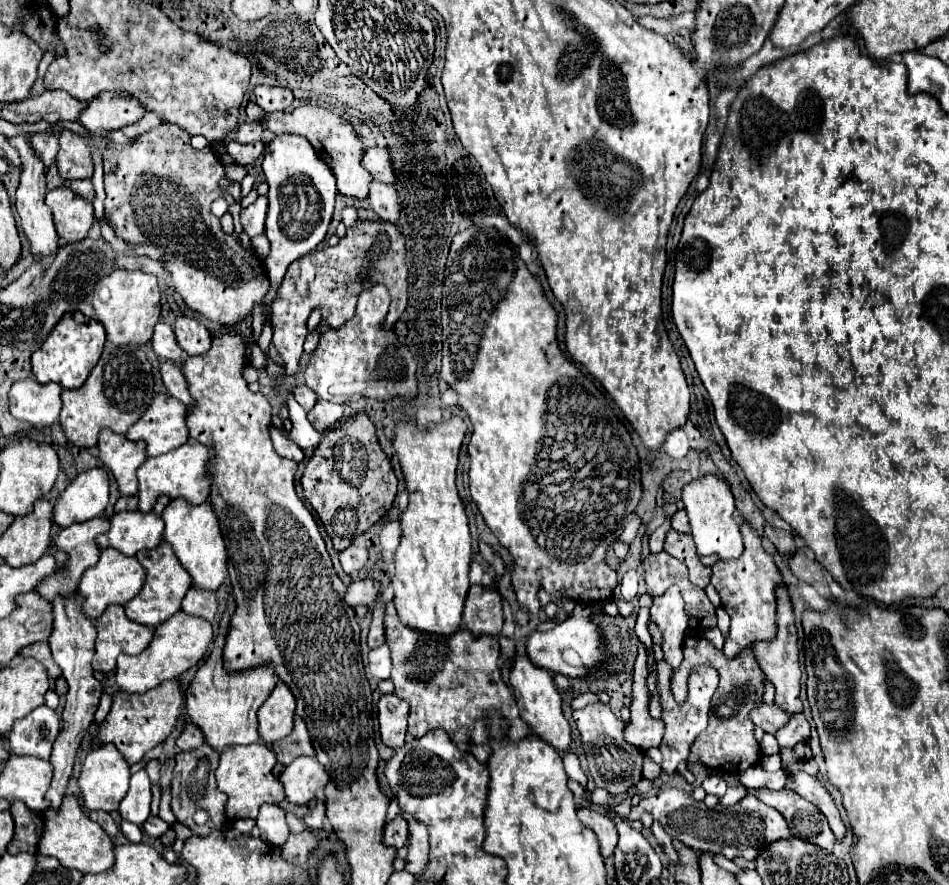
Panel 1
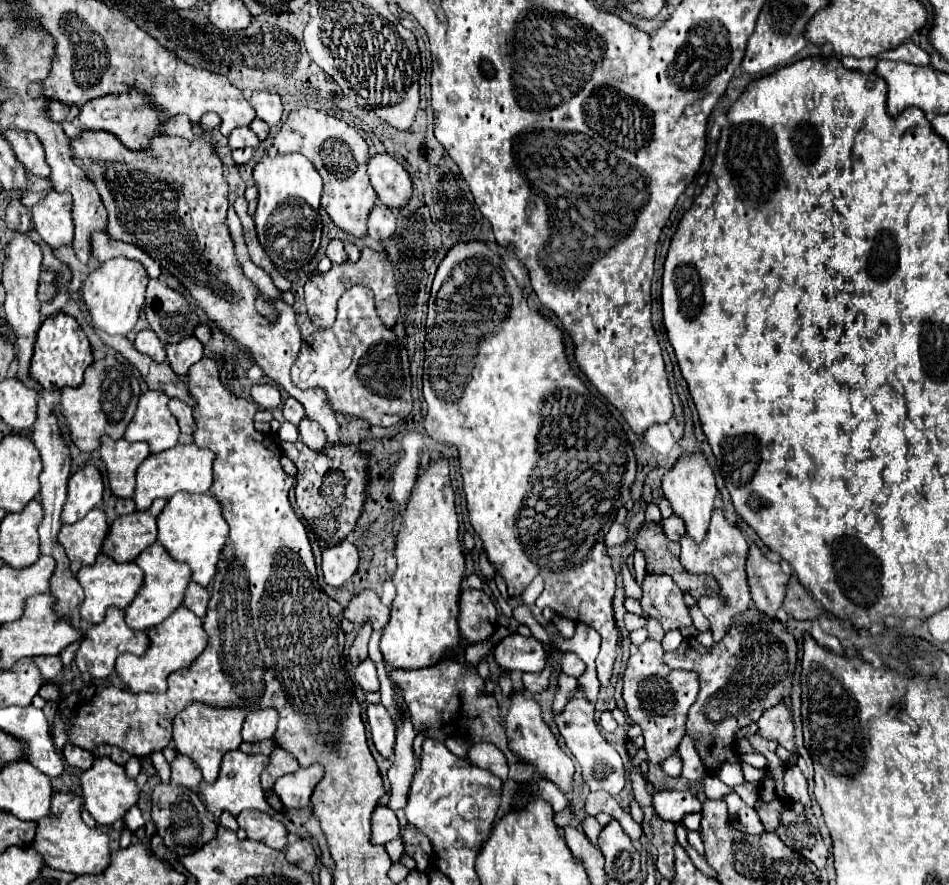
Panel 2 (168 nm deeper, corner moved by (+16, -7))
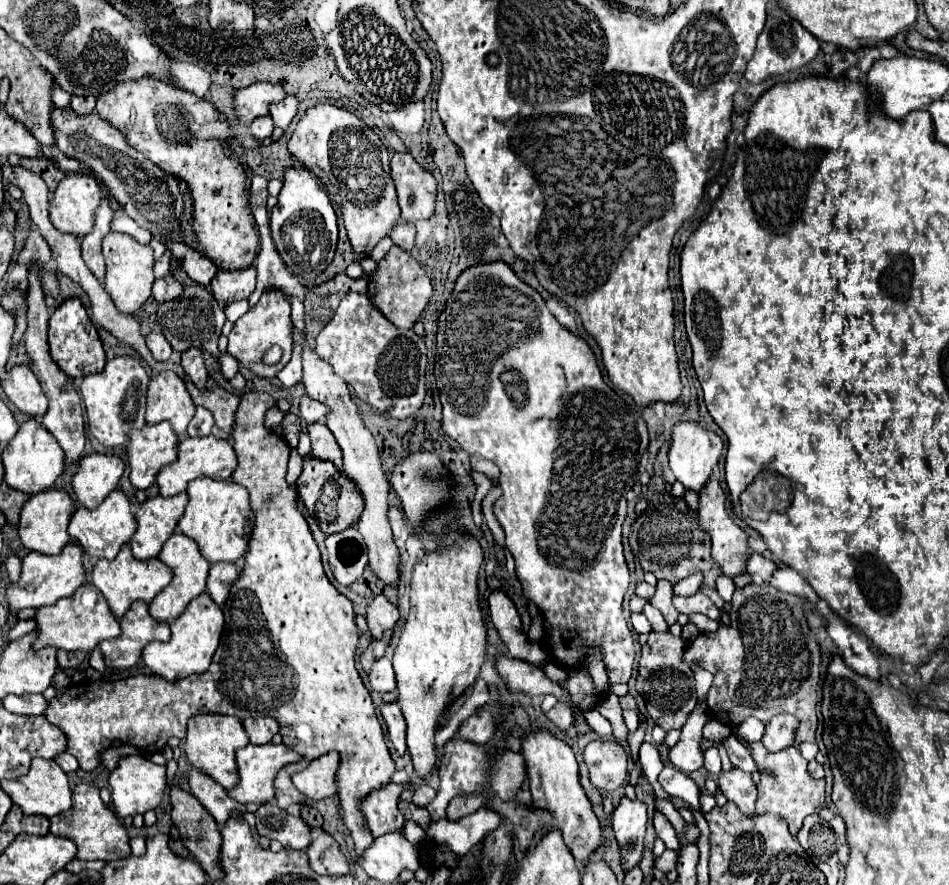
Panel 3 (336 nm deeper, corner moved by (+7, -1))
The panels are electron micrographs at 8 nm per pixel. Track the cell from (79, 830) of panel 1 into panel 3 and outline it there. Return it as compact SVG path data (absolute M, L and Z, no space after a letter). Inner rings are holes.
M79 784L73 790L73 808L51 818L51 830L55 836L65 836L77 842L77 858L81 860L119 860L131 854L129 834L123 822L115 816L115 812L103 804L99 796L99 788L93 784Z

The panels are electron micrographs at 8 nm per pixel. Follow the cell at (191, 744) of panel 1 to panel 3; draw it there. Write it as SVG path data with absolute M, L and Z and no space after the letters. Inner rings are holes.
M195 768L189 770L189 786L193 796L205 806L205 810L215 818L217 824L225 824L231 818L231 812L247 812L245 804L239 804L237 800L229 798L227 790L221 788L221 784L209 780L203 772L197 772Z

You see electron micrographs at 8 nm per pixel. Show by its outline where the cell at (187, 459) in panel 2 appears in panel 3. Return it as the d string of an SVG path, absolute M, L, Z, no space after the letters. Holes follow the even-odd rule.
M209 434L205 438L185 438L179 444L179 460L165 466L165 470L161 470L157 474L159 494L175 496L179 492L187 490L187 484L199 476L211 476L215 480L225 480L233 474L233 468L237 468L237 456L227 438L217 438L215 434Z

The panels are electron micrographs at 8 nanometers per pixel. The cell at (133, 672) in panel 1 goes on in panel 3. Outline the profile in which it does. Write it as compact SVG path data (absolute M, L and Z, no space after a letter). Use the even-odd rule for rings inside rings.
M201 594L197 596L189 608L171 624L171 640L169 642L151 642L145 646L143 662L151 668L151 672L167 678L167 680L179 680L189 674L201 674L209 668L211 658L219 646L221 632L223 632L225 620L223 610L213 602L211 596Z

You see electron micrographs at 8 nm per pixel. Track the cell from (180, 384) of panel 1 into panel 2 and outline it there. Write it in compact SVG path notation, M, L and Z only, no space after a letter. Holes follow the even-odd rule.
M170 398L168 408L170 408L170 412L176 416L182 434L192 434L192 430L194 430L196 426L194 426L194 418L192 418L192 410L190 410L190 406L188 406L186 402L178 400L178 398Z

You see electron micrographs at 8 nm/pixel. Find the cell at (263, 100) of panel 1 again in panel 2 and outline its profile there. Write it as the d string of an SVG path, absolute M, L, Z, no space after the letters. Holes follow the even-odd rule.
M254 92L248 102L252 104L252 108L256 110L256 116L260 120L264 120L268 126L276 126L280 122L282 116L282 102L278 94L270 94L270 92Z

